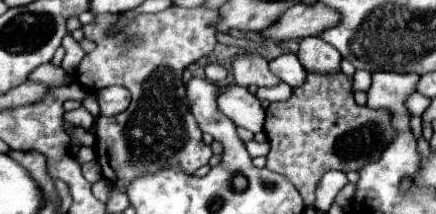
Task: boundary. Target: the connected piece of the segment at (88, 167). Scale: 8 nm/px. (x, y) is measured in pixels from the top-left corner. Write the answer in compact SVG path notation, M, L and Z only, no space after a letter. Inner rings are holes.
M94 160L94 162L86 162L82 164L82 174L88 182L96 182L102 178L102 170L100 170L100 164Z

